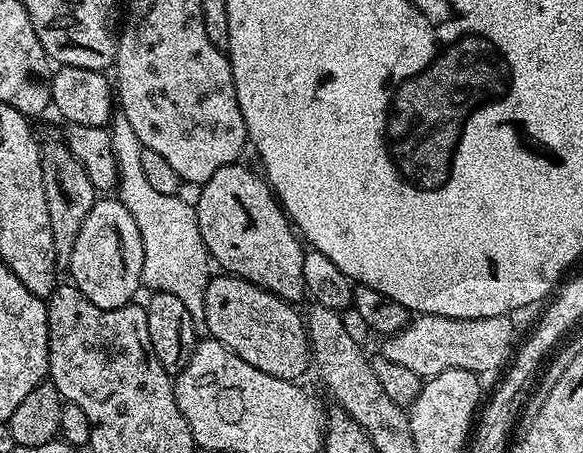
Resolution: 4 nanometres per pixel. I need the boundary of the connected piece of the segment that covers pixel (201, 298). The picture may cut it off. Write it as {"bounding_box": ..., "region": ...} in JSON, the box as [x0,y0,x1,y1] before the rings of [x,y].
{"bounding_box":[108,113,211,332],"region":[[[114,113],[108,127],[111,148],[117,161],[117,201],[131,212],[143,240],[143,272],[141,281],[153,292],[171,292],[191,312],[191,320],[198,332],[205,330],[205,293],[211,277],[209,250],[199,232],[199,220],[192,201],[184,202],[177,194],[155,192],[143,172],[143,149],[139,136],[127,116]]]}

